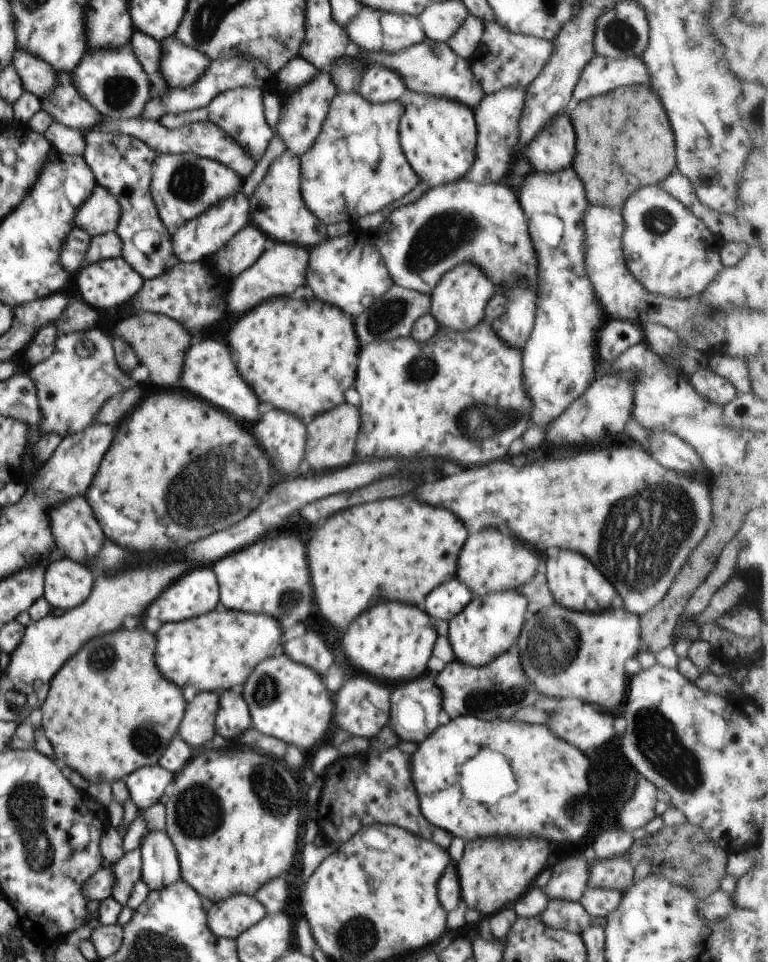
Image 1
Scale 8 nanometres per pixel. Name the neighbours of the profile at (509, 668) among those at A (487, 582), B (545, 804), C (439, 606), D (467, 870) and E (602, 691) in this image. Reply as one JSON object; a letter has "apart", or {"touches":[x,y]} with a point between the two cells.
{"A":"apart","B":{"touches":[481,718]},"C":"apart","D":"apart","E":{"touches":[526,675]}}

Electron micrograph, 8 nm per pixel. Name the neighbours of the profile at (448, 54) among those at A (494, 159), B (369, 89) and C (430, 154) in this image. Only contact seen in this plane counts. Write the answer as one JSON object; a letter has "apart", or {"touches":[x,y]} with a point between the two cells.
{"A":{"touches":[478,103]},"B":{"touches":[392,70]},"C":{"touches":[442,96]}}

